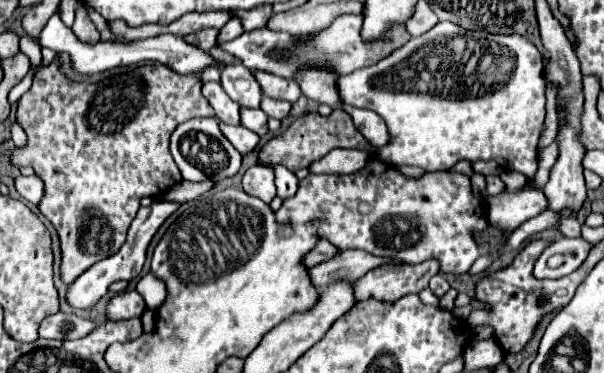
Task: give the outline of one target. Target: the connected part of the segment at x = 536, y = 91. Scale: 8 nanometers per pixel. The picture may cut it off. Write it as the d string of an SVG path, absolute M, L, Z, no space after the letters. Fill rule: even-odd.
M437 22L429 32L411 38L387 58L369 68L361 68L337 80L341 100L355 108L377 112L389 128L391 142L377 150L377 156L393 166L417 166L429 172L449 170L459 160L495 160L507 162L509 170L517 170L527 178L526 185L514 193L501 193L487 199L487 218L503 236L509 236L525 220L547 210L547 196L533 186L537 172L537 140L545 120L545 80L541 52L523 36L483 36L463 30L449 22Z

